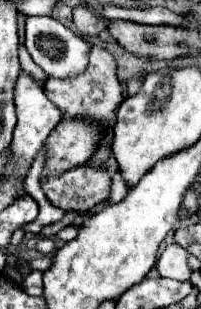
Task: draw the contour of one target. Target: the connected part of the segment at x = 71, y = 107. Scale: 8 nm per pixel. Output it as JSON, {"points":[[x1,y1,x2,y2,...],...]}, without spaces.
{"points":[[90,46,90,62,86,70,74,78,48,78,44,84,46,96,62,110,64,118,98,118,106,126,106,136,94,154,94,158,88,164,102,166,108,158,108,146,112,142,112,126,116,120,116,108,122,102,122,86,116,76,116,60,112,52,108,52,102,46]]}

